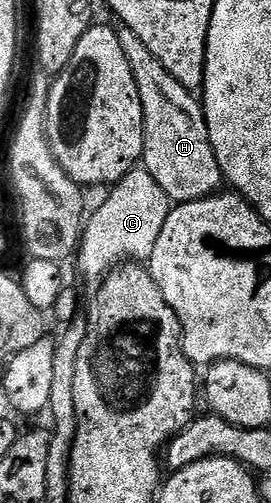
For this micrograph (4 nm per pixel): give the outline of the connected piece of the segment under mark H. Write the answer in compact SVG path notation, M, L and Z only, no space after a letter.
M121 28L117 30L119 44L123 44L123 53L127 55L127 60L131 64L131 72L135 76L135 88L139 88L139 100L143 104L143 152L141 162L143 168L151 176L155 176L159 188L167 192L170 203L180 204L191 200L203 200L211 198L222 189L223 179L219 160L215 160L215 148L211 148L211 136L205 123L205 108L199 101L198 95L192 90L183 88L155 55L144 46L143 40L135 36L135 32Z

